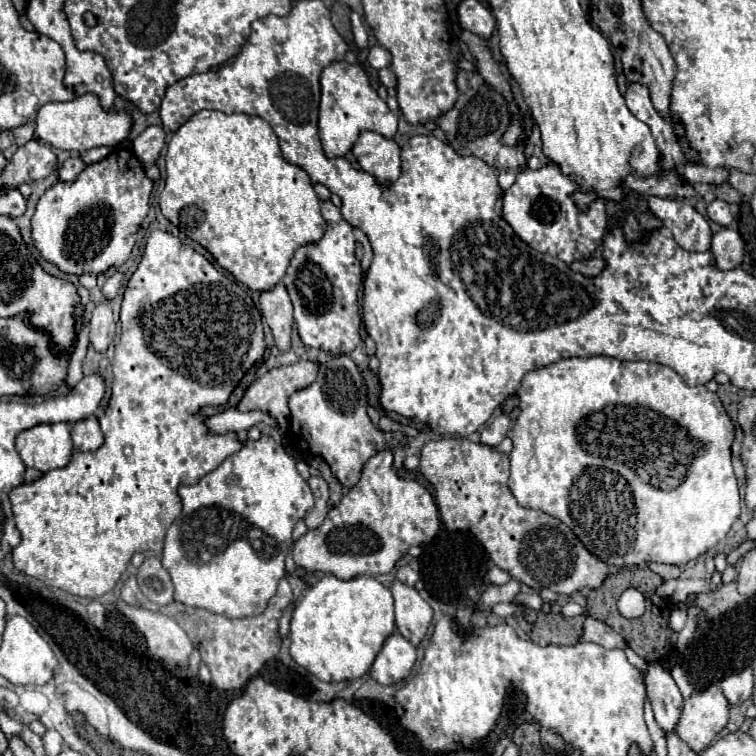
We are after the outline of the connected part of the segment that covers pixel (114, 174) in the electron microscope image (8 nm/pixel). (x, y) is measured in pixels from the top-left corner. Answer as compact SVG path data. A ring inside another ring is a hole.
M116 149L106 159L88 165L76 177L76 181L70 183L58 181L56 185L44 191L44 195L38 201L36 213L32 217L32 237L42 257L58 265L64 273L74 273L74 275L82 275L82 273L100 275L106 273L110 267L124 265L136 245L136 235L140 231L140 225L148 215L152 187L154 183L152 179L146 177L142 163L128 149Z

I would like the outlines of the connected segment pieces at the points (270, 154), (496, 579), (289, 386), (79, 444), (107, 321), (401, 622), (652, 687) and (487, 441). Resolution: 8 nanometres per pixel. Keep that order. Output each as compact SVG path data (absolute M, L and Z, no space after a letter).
M198 111L196 115L192 115L172 135L172 139L168 143L168 155L166 155L166 187L164 187L162 195L160 195L160 209L162 209L164 217L170 223L174 223L186 237L190 237L192 241L196 241L198 245L202 245L214 257L214 261L222 269L226 269L228 273L232 273L236 277L236 281L244 283L248 289L258 291L258 293L264 293L264 291L276 287L276 283L280 283L282 277L286 275L286 267L288 267L294 251L298 247L308 245L308 243L320 241L322 235L324 235L324 231L326 231L326 221L320 215L320 199L318 199L318 195L312 189L310 177L300 167L290 165L282 157L282 151L280 151L280 145L278 145L278 137L276 137L276 133L272 131L272 127L264 119L252 117L252 115L240 115L240 113L226 115L222 111Z
M490 567L486 577L488 577L488 581L490 581L492 585L502 585L502 583L508 583L508 581L510 581L510 573L506 573L506 571L498 569L498 567Z
M300 361L296 365L288 367L276 367L270 369L266 375L256 379L248 391L244 393L238 409L240 411L252 411L262 409L278 419L278 423L286 429L290 419L288 409L288 397L316 381L318 375L318 363L316 361Z
M88 417L88 419L76 421L72 425L72 441L76 451L96 451L104 443L104 435L100 431L98 419Z
M106 303L98 305L90 319L90 345L94 347L94 351L106 353L106 349L114 339L114 331L116 325L112 319L112 309Z
M394 581L390 591L394 595L396 629L412 645L420 645L420 641L426 637L428 627L434 617L432 607L414 587L408 587L400 581Z
M650 663L648 671L644 675L644 683L646 683L646 693L652 703L654 717L658 721L660 729L666 735L672 733L676 729L680 711L682 711L682 703L684 703L672 675L668 671L664 671L660 663Z
M500 413L490 425L484 427L482 435L480 435L480 441L484 445L490 445L490 447L496 447L504 437L506 437L506 431L508 431L508 425L510 425L510 419L508 415Z

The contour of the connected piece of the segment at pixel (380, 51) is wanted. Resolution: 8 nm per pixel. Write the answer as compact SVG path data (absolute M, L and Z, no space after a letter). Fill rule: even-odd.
M374 45L374 47L370 47L370 51L368 51L368 63L370 63L374 69L388 67L388 65L390 65L390 53L388 53L384 47Z

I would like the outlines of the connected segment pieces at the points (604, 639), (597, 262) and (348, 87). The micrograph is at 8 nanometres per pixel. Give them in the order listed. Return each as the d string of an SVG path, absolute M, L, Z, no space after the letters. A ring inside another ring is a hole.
M586 617L582 641L594 641L594 643L606 647L606 649L614 649L614 647L626 649L626 641L620 633L616 633L612 627L608 627L602 621L592 619L592 617Z
M592 257L592 259L586 259L586 261L576 261L570 267L572 267L572 271L578 271L578 273L582 273L586 277L596 277L596 275L600 275L604 271L606 261Z
M338 61L328 65L320 77L322 101L320 101L320 123L318 133L326 157L344 157L362 131L380 133L386 139L392 139L398 127L398 115L392 113L384 99L378 97L377 91L370 87L369 77L360 65L350 65Z

